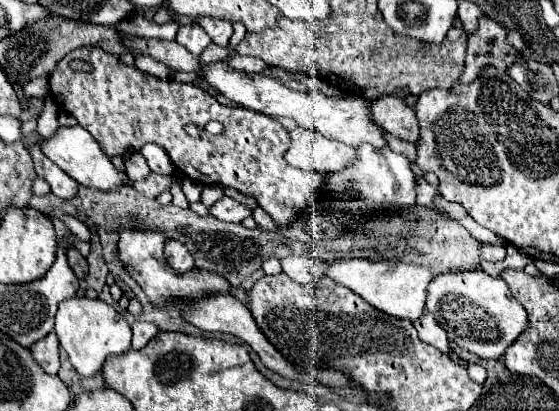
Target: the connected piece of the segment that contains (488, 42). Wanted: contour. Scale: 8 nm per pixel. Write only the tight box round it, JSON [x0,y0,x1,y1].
[459,16,517,82]

